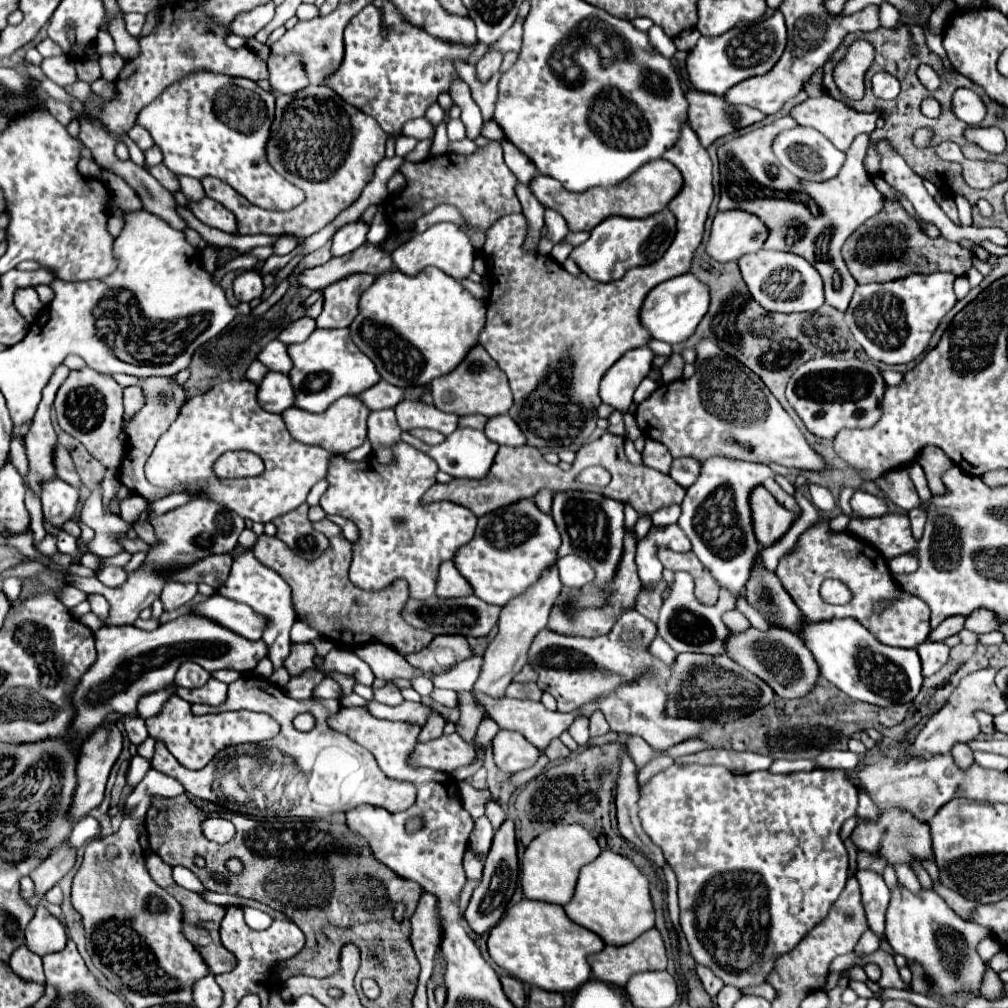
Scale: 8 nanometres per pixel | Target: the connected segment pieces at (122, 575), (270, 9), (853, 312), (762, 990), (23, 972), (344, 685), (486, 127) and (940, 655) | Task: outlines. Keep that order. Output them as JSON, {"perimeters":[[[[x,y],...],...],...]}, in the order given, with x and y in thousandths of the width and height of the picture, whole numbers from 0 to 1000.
{"perimeters":[[[[108,562],[108,563],[100,565],[100,569],[98,569],[98,575],[100,575],[104,581],[115,583],[120,581],[120,579],[126,575],[126,567],[124,567],[122,563]]],[[[265,2],[261,6],[255,6],[253,10],[247,10],[245,14],[235,14],[235,18],[229,20],[229,32],[241,38],[251,38],[263,24],[269,22],[273,14],[273,4]]],[[[928,270],[928,272],[904,272],[894,278],[876,280],[876,282],[858,282],[850,284],[844,302],[838,310],[838,319],[842,327],[846,329],[846,335],[850,341],[856,343],[860,353],[868,359],[878,361],[900,361],[914,353],[922,341],[922,335],[926,333],[932,317],[945,306],[949,300],[949,294],[945,290],[945,278],[947,274],[941,270]]],[[[755,976],[755,978],[749,978],[749,980],[741,980],[741,982],[737,982],[737,986],[753,986],[753,988],[757,988],[757,990],[761,990],[763,994],[767,994],[769,990],[771,990],[771,982],[765,978],[765,976]]],[[[19,938],[19,942],[13,942],[11,950],[9,950],[9,958],[15,962],[15,966],[19,966],[25,972],[35,972],[45,976],[45,968],[43,968],[43,958],[41,958],[41,948],[37,948],[35,944],[27,942],[27,938]]],[[[324,667],[322,669],[324,673],[330,673],[336,681],[338,681],[338,685],[340,685],[340,690],[346,690],[346,688],[350,688],[350,681],[352,681],[352,673],[348,671],[348,669],[338,669],[338,667]]],[[[490,118],[485,121],[479,122],[477,134],[488,140],[498,140],[501,138],[499,130]]],[[[916,637],[910,647],[914,651],[916,657],[916,671],[924,671],[928,669],[932,663],[936,663],[936,659],[941,653],[941,641],[939,639],[930,639],[930,637]]]]}

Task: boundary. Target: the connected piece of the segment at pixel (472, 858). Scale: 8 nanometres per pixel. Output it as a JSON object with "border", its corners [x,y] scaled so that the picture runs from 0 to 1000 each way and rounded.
{"border":[[[463,840],[459,852],[459,860],[464,872],[476,873],[479,865],[479,856],[473,848]]]}

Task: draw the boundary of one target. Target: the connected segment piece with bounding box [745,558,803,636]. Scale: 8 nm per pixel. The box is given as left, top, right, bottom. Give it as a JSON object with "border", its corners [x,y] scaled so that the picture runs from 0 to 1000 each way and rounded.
{"border":[[[749,554],[745,573],[739,581],[739,593],[749,605],[759,611],[765,621],[777,621],[795,631],[797,617],[793,617],[793,613],[797,613],[797,609],[791,605],[789,597],[775,581],[773,571],[757,563],[755,554]]]}

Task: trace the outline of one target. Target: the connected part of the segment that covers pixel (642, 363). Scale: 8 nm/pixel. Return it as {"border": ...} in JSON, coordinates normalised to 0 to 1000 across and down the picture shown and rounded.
{"border":[[[642,343],[624,347],[602,367],[594,383],[596,397],[617,409],[621,427],[620,434],[627,438],[639,431],[632,421],[630,412],[624,410],[624,405],[628,399],[630,385],[646,367],[646,357],[648,357],[648,349]]]}

